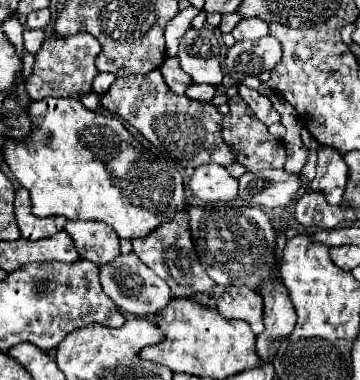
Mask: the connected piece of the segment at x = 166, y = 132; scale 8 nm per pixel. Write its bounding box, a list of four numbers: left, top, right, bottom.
[103,70,235,168]

